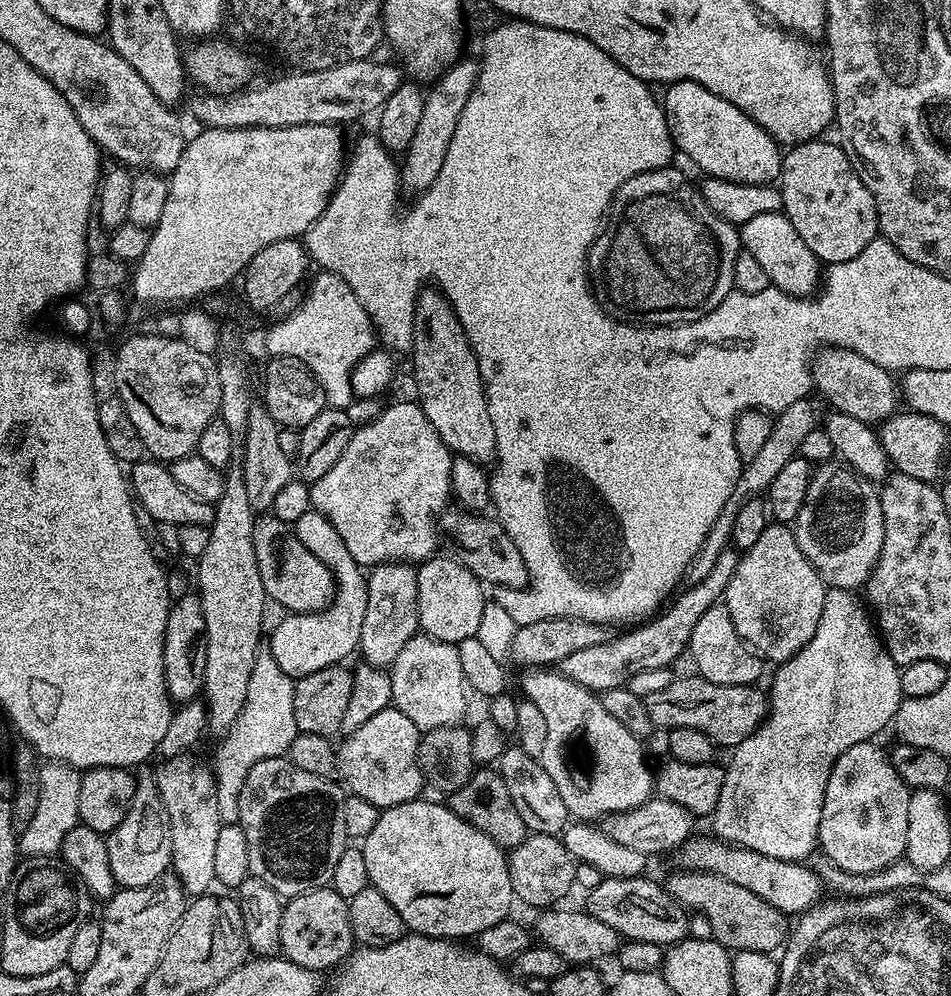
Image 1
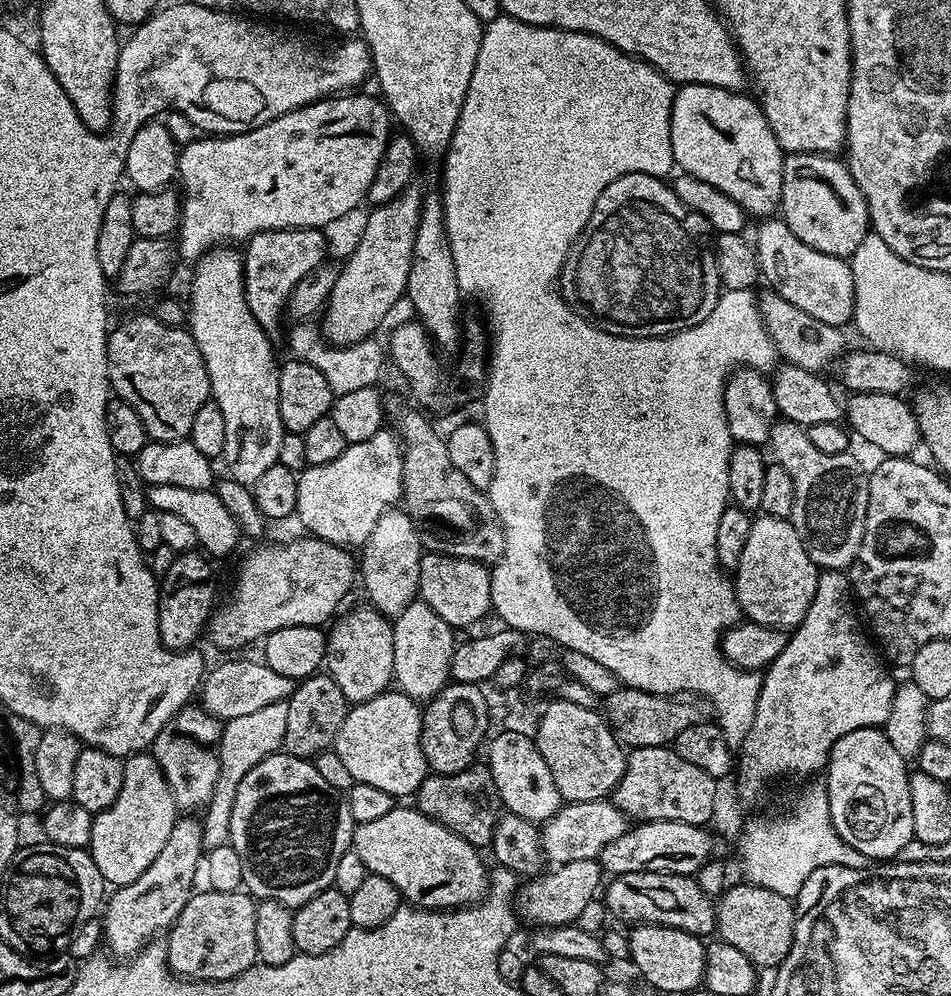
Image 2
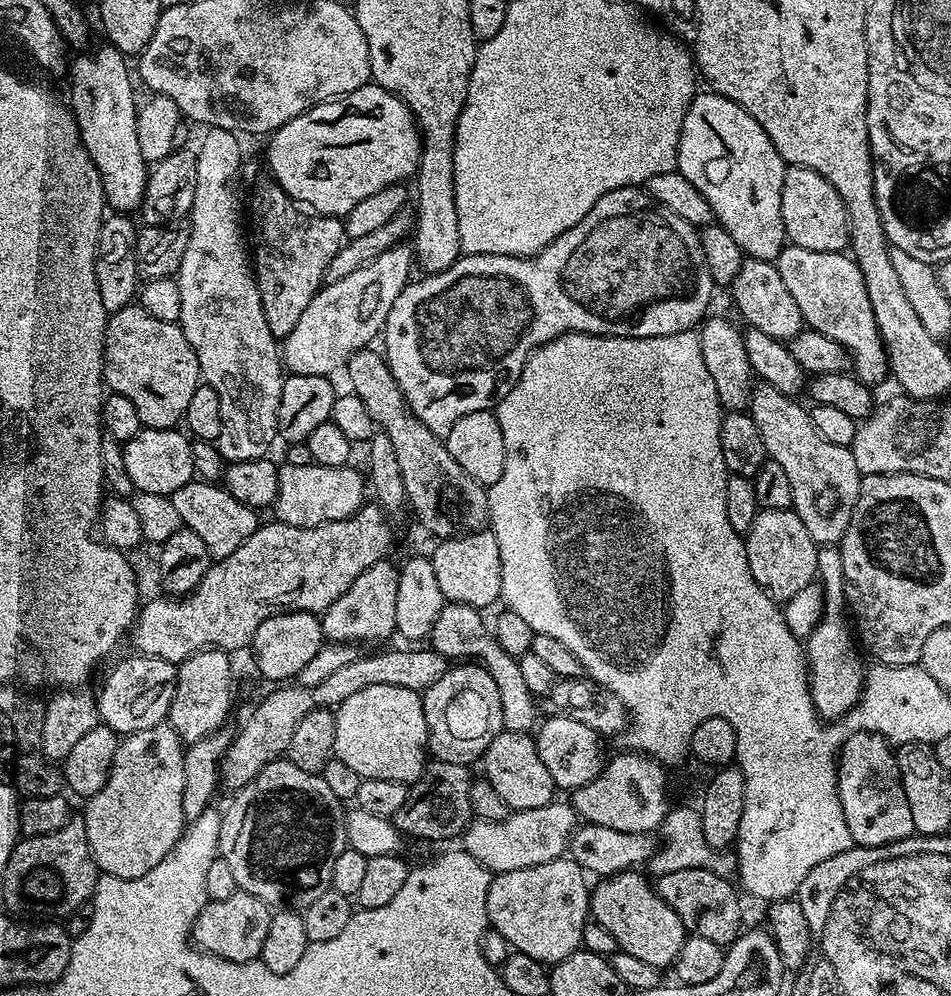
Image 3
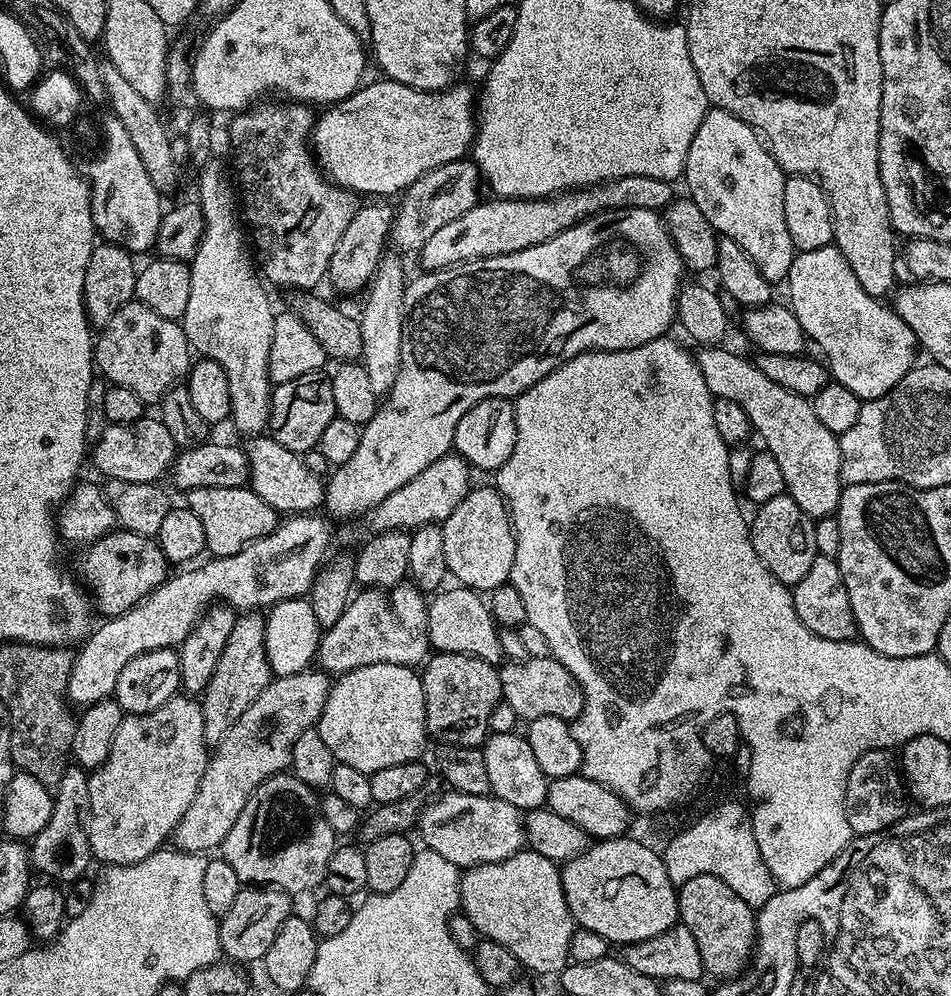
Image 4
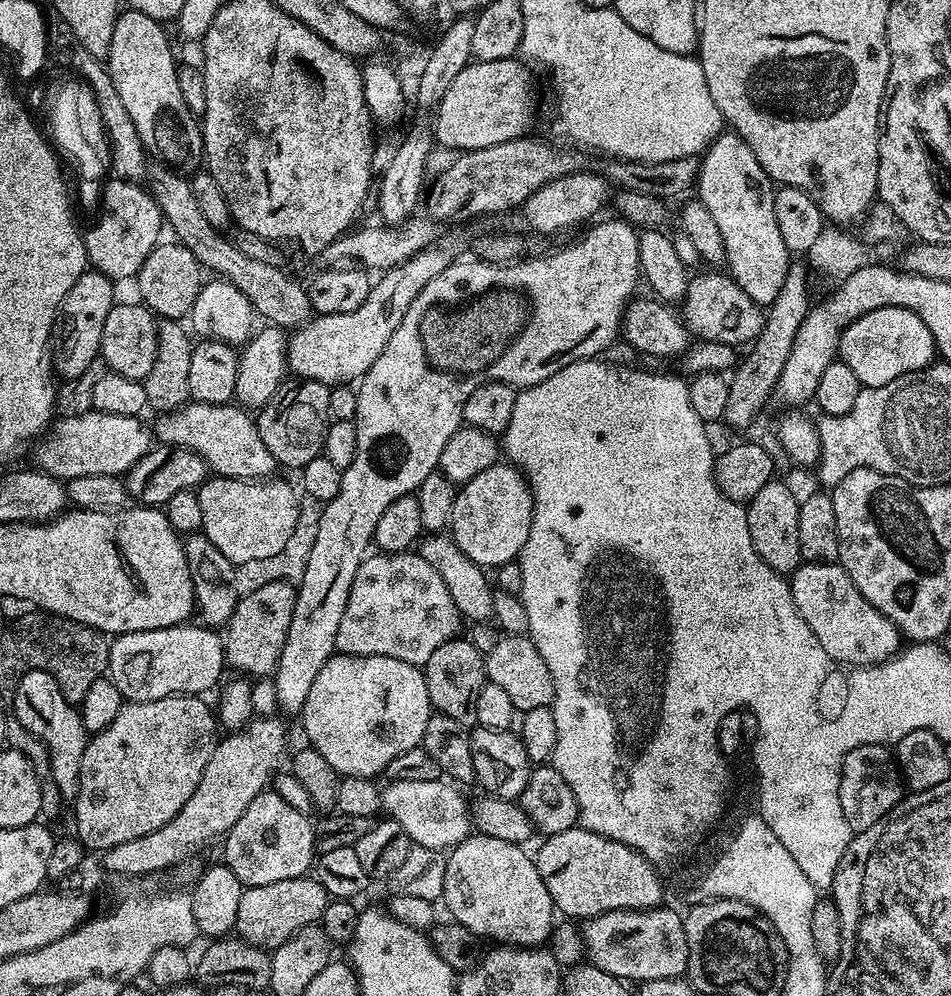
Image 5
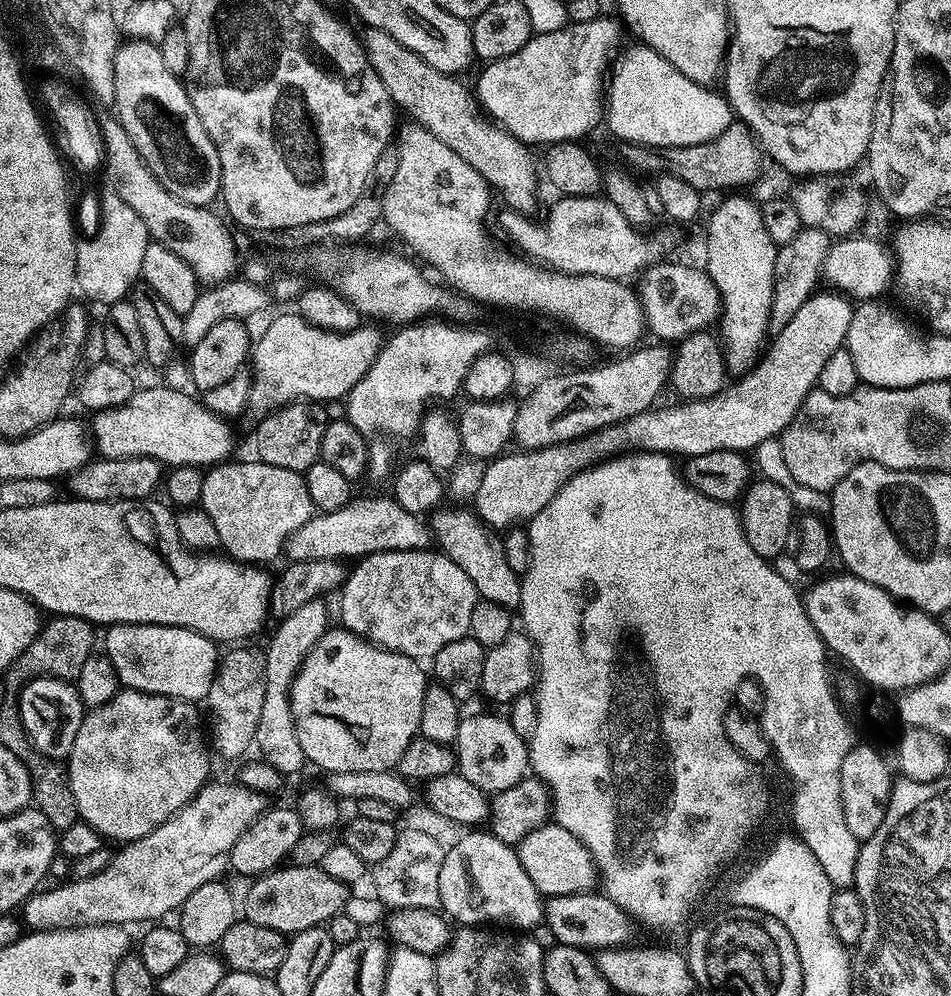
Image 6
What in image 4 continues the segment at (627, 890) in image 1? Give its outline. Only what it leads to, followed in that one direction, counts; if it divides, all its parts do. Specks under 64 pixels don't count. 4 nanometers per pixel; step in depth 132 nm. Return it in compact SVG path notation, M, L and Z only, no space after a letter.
M698 874L690 882L679 885L679 923L685 924L702 950L704 971L710 977L735 978L745 971L756 946L756 912L749 904L742 902L722 878L710 874Z

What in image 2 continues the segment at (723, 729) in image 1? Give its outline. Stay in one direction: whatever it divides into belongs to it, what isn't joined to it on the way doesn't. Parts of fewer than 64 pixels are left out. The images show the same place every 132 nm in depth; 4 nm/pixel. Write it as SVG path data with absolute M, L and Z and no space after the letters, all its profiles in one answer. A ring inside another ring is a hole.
M620 686L616 692L610 693L602 704L606 713L608 727L612 729L617 740L625 749L671 745L687 730L689 726L703 724L709 719L710 708L703 699L689 698L687 695L659 696L646 690L625 688ZM608 711L608 712L607 712Z

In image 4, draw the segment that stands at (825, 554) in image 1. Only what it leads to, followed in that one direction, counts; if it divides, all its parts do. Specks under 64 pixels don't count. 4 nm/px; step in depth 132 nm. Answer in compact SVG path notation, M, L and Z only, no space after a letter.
M704 346L695 353L696 365L704 371L706 386L713 397L734 402L748 415L752 431L763 447L782 466L787 495L802 506L810 517L831 516L840 504L840 441L837 433L826 430L814 415L809 397L790 394L790 390L770 382L747 356L739 356L725 346Z

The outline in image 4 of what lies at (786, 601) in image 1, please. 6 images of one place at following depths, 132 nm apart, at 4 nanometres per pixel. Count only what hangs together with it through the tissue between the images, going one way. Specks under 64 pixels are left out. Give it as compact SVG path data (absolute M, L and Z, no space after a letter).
M787 494L770 498L770 502L759 505L755 511L756 517L753 515L750 520L750 535L758 558L762 558L766 570L770 570L778 582L789 586L802 582L802 578L806 578L806 570L814 566L818 555L813 517L805 514L802 506L798 506L798 502Z

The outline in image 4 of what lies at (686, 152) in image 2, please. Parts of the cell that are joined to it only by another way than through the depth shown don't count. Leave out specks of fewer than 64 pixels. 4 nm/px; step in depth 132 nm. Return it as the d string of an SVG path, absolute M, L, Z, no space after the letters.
M709 107L702 126L698 126L698 134L694 134L694 142L690 142L690 154L686 154L682 180L683 183L688 183L687 195L696 203L698 210L706 214L710 226L720 236L728 236L738 242L742 250L746 250L754 266L758 266L762 278L766 278L773 286L779 285L779 280L780 283L787 281L788 271L797 254L790 238L790 230L786 230L786 210L782 210L785 179L786 174L778 166L755 128L726 110Z

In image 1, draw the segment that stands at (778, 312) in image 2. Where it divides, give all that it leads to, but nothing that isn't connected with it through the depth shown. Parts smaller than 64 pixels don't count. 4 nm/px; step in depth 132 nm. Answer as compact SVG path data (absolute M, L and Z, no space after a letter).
M825 346L812 357L812 382L815 391L820 391L819 395L825 401L828 399L835 411L845 412L871 426L883 424L898 411L898 384L897 381L896 384L892 381L892 376L889 369L870 362L870 358L862 358L862 354L849 348Z

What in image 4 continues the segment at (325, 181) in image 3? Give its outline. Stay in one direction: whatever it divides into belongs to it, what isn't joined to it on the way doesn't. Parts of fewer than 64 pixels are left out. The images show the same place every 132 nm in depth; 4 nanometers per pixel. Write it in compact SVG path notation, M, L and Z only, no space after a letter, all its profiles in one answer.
M379 79L373 84L365 83L339 103L325 107L325 112L315 117L310 147L316 163L333 184L357 194L365 192L368 198L392 198L388 196L403 193L405 188L422 178L422 174L465 159L476 138L478 116L474 111L474 92L461 82L453 83L443 92L420 92L402 82Z

